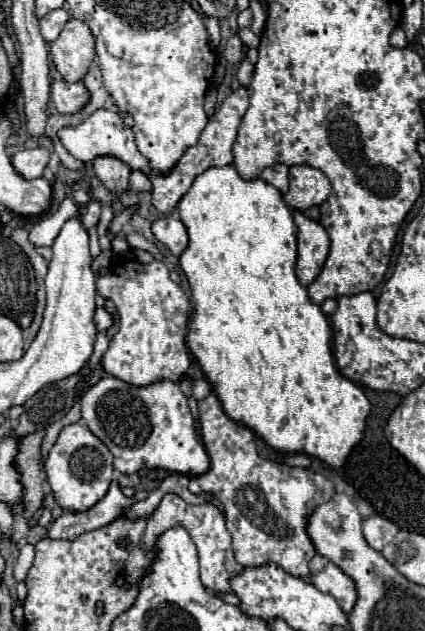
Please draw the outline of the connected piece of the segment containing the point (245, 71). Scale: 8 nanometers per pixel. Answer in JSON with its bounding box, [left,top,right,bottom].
[236,55,254,87]

